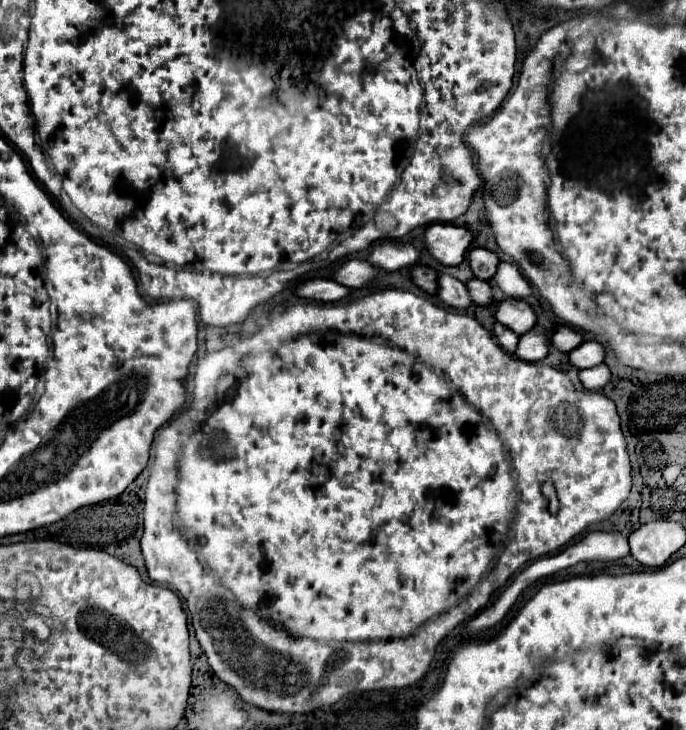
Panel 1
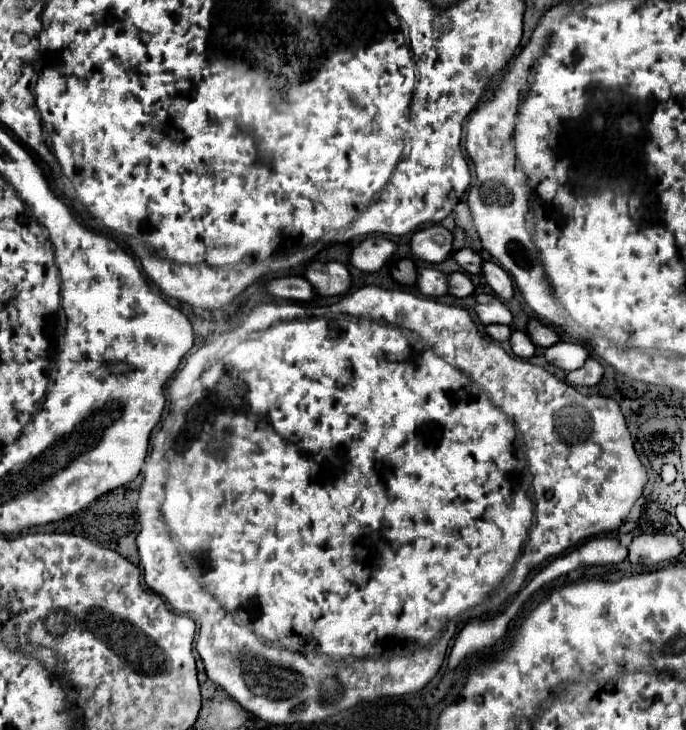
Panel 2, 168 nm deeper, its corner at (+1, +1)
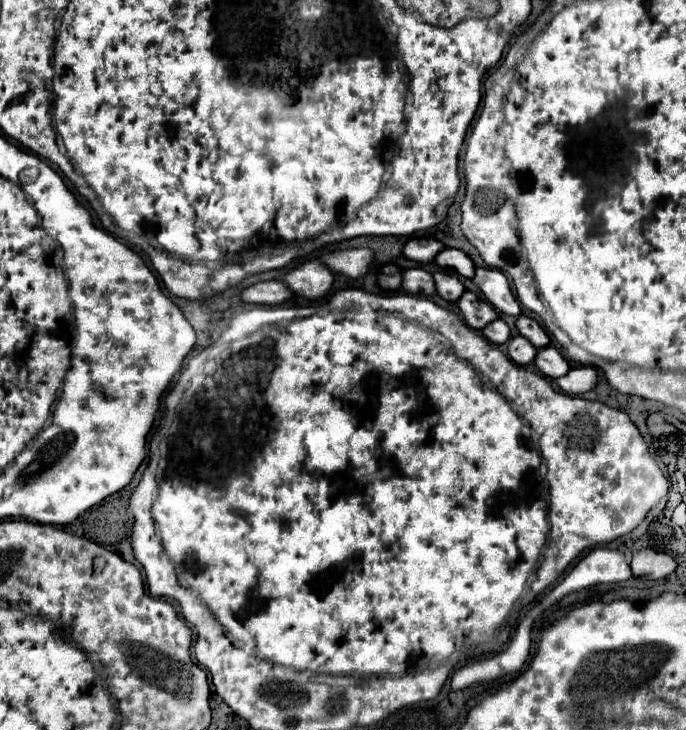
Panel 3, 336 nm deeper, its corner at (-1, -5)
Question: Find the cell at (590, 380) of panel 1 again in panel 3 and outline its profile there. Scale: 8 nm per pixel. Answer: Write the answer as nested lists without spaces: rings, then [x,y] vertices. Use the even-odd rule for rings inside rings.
[[[573,367],[567,375],[557,379],[557,385],[569,393],[569,395],[579,395],[595,387],[597,373],[593,367]]]

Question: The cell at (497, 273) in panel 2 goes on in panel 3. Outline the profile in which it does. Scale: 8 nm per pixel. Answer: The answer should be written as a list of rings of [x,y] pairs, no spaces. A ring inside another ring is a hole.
[[[477,267],[473,283],[481,289],[485,301],[489,305],[493,305],[493,309],[497,313],[501,313],[501,315],[505,313],[505,315],[513,315],[513,317],[521,315],[521,307],[519,307],[515,295],[511,293],[507,277],[501,271],[491,269],[491,267]]]

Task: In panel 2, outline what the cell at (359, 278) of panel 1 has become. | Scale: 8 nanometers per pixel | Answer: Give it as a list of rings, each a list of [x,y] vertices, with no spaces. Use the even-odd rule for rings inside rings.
[[[313,261],[305,269],[305,279],[313,283],[315,291],[321,297],[333,297],[333,295],[343,295],[351,289],[351,275],[347,271],[345,263],[331,261],[331,263],[321,263]]]

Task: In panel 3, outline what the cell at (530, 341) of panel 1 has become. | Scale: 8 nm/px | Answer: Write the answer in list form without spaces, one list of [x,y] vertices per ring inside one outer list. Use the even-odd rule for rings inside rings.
[[[517,335],[517,337],[513,337],[513,339],[509,341],[509,357],[511,357],[515,363],[527,365],[527,363],[531,363],[531,361],[535,359],[535,355],[537,355],[537,349],[535,349],[525,337]]]

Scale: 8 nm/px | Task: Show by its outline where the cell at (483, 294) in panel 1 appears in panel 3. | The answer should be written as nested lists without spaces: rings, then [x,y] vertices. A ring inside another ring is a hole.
[[[437,271],[437,273],[433,273],[433,279],[435,279],[437,295],[443,297],[445,301],[457,301],[459,295],[463,295],[463,291],[465,291],[463,283],[461,283],[459,277],[455,277],[455,275]]]

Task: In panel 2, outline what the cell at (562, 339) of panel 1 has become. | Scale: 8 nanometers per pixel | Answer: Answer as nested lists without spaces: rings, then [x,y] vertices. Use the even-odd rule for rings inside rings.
[[[531,319],[529,325],[527,325],[527,331],[529,331],[531,341],[533,341],[535,345],[539,345],[539,347],[551,347],[551,345],[559,343],[559,333],[557,333],[553,327],[549,327],[549,325],[543,327],[541,321]]]

